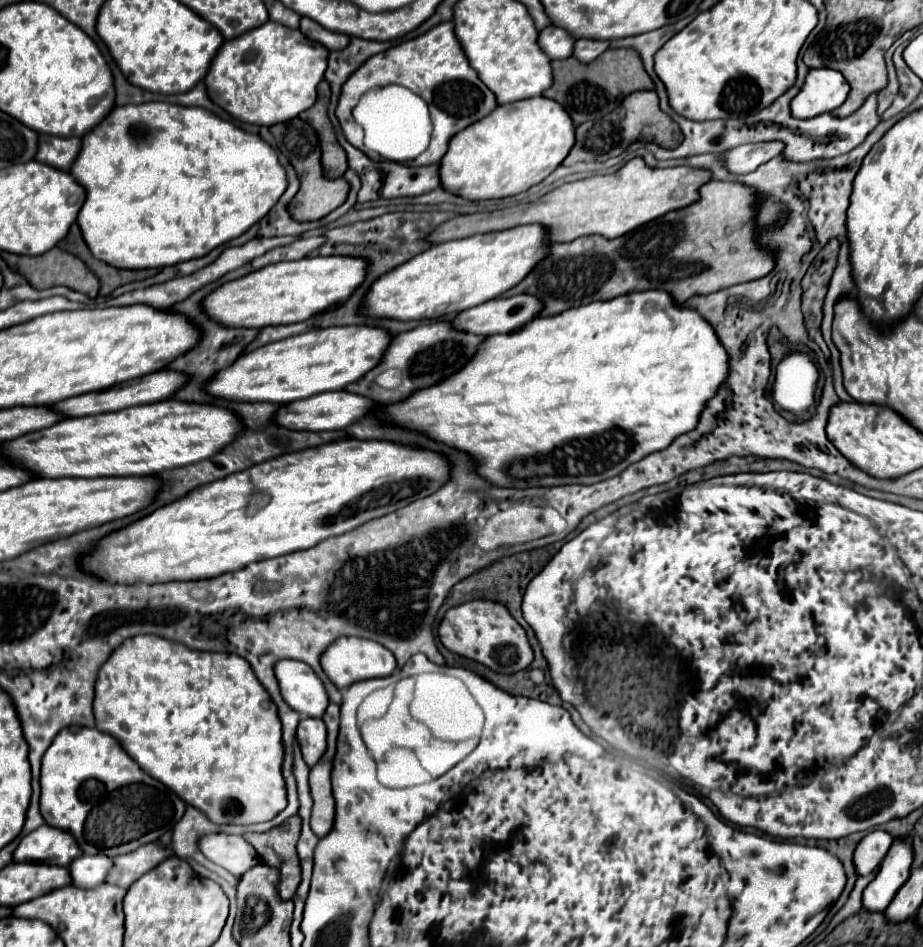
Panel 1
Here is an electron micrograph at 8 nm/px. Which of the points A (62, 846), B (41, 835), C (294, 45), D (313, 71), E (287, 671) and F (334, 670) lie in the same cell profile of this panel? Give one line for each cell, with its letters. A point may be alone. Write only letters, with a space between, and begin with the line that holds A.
A B
C D
E
F

